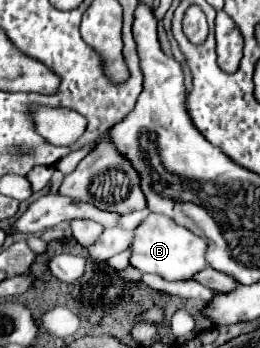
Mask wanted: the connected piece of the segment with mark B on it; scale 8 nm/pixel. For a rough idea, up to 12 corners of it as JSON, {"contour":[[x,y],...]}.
{"contour":[[151,213],[131,241],[131,267],[165,279],[205,269],[205,241]]}

